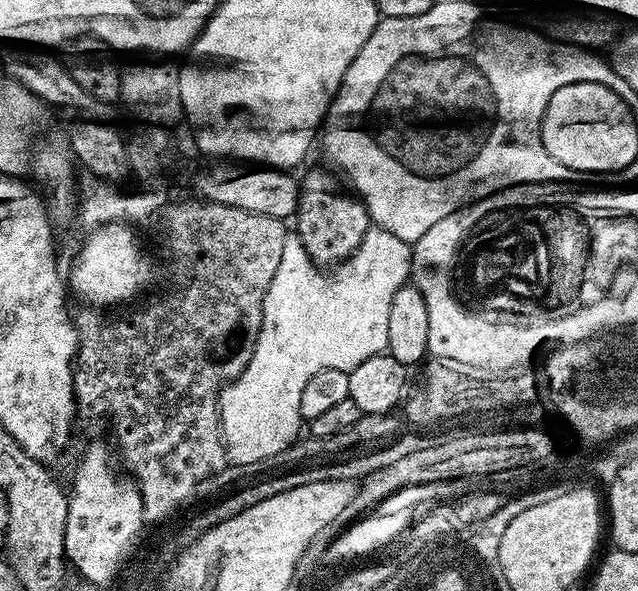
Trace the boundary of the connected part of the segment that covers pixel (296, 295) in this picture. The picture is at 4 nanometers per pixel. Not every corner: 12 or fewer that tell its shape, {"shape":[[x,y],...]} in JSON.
{"shape":[[369,226],[331,271],[289,234],[244,372],[233,464],[301,434],[302,389],[389,346],[413,244]]}

